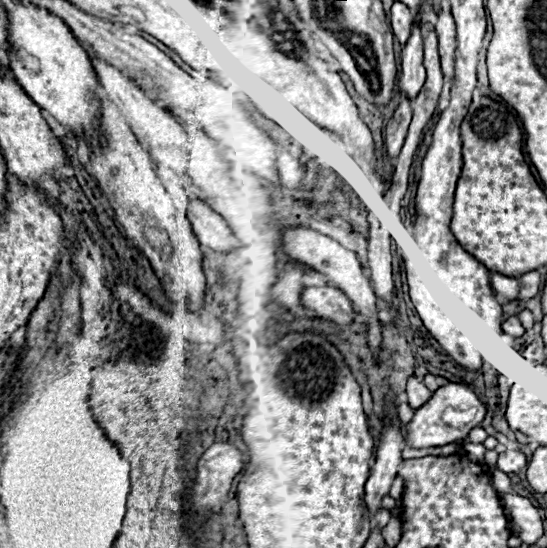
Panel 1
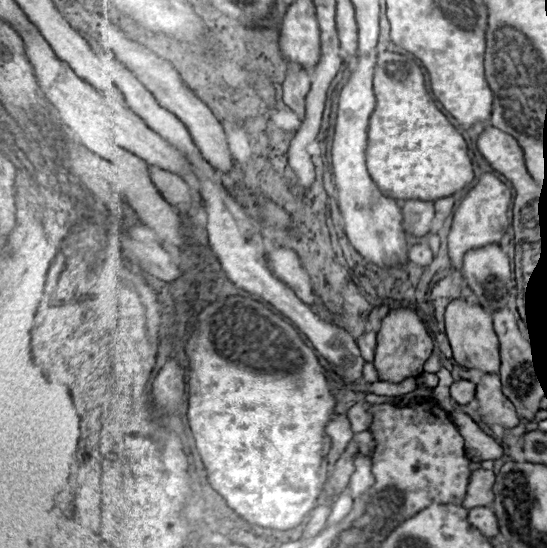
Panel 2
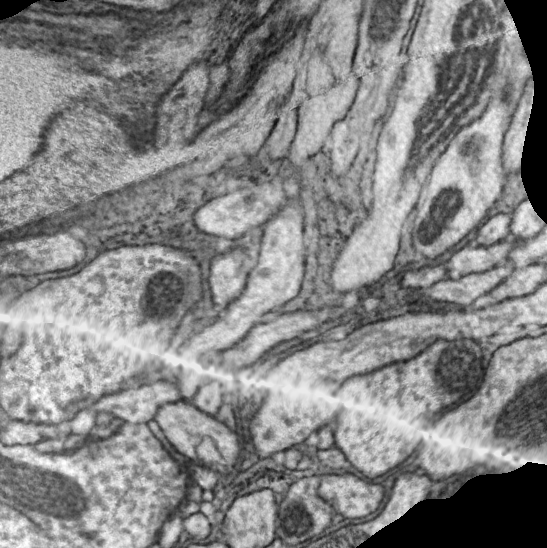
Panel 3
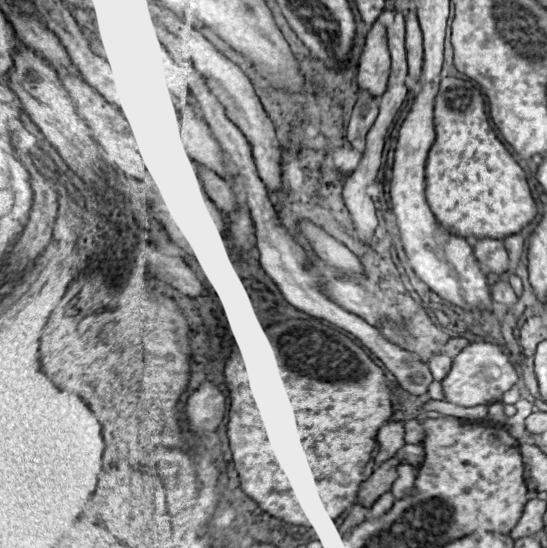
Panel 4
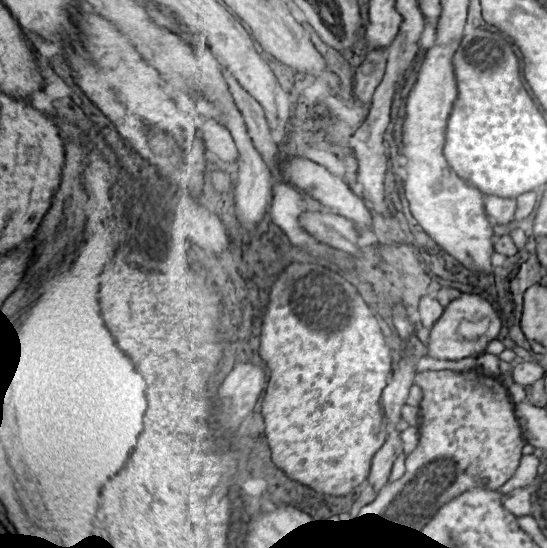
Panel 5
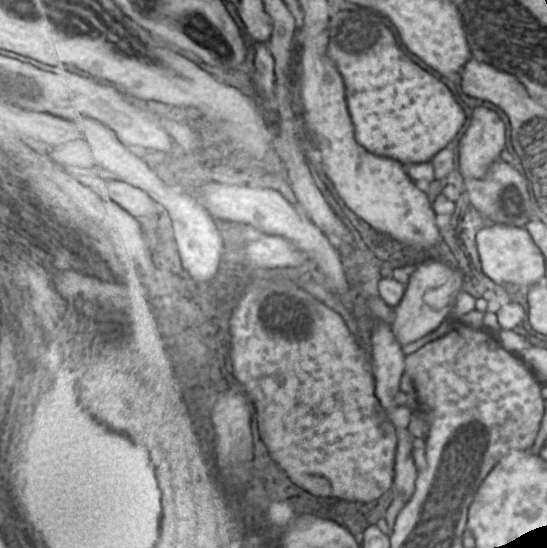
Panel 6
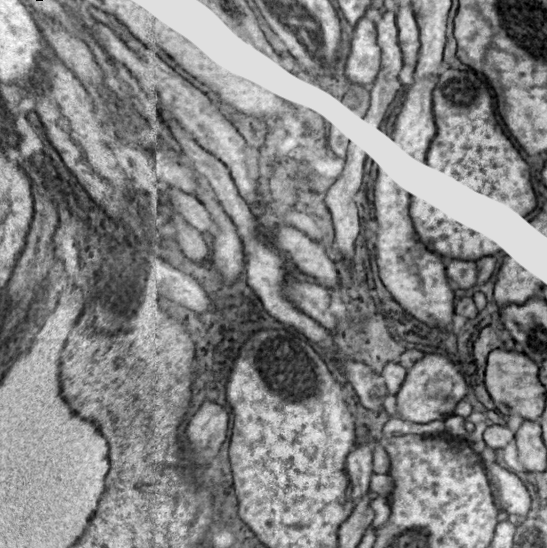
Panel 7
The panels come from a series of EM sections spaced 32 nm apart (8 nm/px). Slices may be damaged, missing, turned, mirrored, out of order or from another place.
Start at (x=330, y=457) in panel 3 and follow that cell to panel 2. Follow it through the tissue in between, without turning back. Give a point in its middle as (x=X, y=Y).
(x=444, y=207)

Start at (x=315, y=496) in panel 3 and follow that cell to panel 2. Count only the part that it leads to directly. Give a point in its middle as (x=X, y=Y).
(x=489, y=272)

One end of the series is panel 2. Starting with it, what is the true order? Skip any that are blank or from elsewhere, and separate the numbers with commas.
2, 4, 7, 5, 1, 6, 3

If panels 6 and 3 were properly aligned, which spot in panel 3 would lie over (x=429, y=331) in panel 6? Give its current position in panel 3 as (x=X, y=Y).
(x=174, y=445)

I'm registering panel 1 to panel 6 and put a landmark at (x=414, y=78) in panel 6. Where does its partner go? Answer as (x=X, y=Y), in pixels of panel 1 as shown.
(x=525, y=187)

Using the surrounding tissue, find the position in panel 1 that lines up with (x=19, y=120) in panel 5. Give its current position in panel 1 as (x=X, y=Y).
(x=24, y=199)

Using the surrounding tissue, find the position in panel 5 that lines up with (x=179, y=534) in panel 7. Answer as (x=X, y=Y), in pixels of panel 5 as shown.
(x=213, y=482)

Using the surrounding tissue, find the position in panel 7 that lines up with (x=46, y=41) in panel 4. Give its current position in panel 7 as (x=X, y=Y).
(x=67, y=38)

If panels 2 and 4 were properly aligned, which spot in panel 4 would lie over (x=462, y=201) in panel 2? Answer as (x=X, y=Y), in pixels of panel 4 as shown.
(x=532, y=239)

